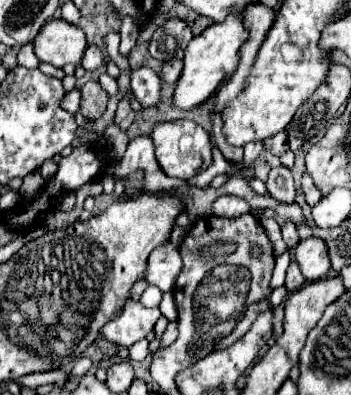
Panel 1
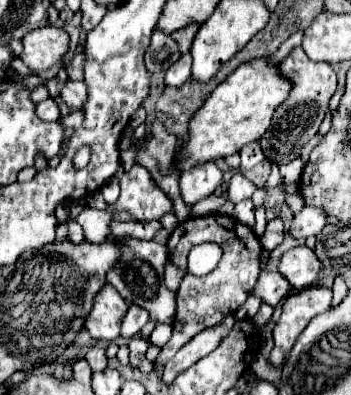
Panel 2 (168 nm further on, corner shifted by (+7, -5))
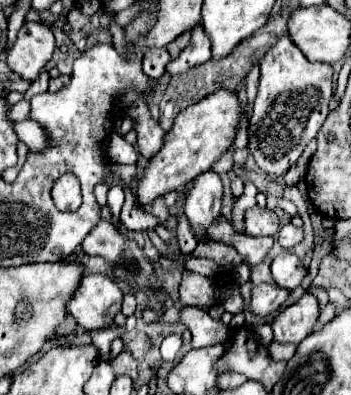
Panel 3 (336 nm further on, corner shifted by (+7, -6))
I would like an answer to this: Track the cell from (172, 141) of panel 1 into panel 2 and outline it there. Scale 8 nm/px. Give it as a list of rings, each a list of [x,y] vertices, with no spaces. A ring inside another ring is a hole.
[[[213,163],[199,165],[189,171],[181,171],[181,195],[183,201],[191,207],[197,201],[213,195],[223,185],[223,173]]]

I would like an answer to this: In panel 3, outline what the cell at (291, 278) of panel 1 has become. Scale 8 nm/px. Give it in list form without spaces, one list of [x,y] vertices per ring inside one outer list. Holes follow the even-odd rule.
[[[257,284],[251,290],[251,312],[257,316],[269,316],[289,296],[289,290],[277,284]]]

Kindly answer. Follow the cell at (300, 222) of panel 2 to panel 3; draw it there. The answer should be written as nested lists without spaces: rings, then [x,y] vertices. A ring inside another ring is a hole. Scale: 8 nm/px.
[[[285,224],[281,230],[279,230],[279,244],[285,248],[285,250],[291,250],[295,244],[303,242],[303,228],[297,228],[293,224]]]

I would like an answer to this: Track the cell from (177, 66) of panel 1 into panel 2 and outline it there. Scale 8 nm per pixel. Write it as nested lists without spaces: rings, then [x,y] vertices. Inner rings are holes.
[[[191,53],[181,55],[181,59],[169,67],[169,71],[165,73],[165,85],[171,87],[179,87],[183,85],[187,79],[191,77]]]

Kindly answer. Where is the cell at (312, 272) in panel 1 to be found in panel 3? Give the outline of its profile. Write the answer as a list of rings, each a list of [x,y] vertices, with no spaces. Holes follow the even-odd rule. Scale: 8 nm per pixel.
[[[281,252],[279,256],[273,258],[271,274],[273,274],[273,280],[281,288],[293,290],[293,288],[301,286],[303,278],[309,274],[309,270],[303,266],[301,258],[295,256],[293,252]]]

